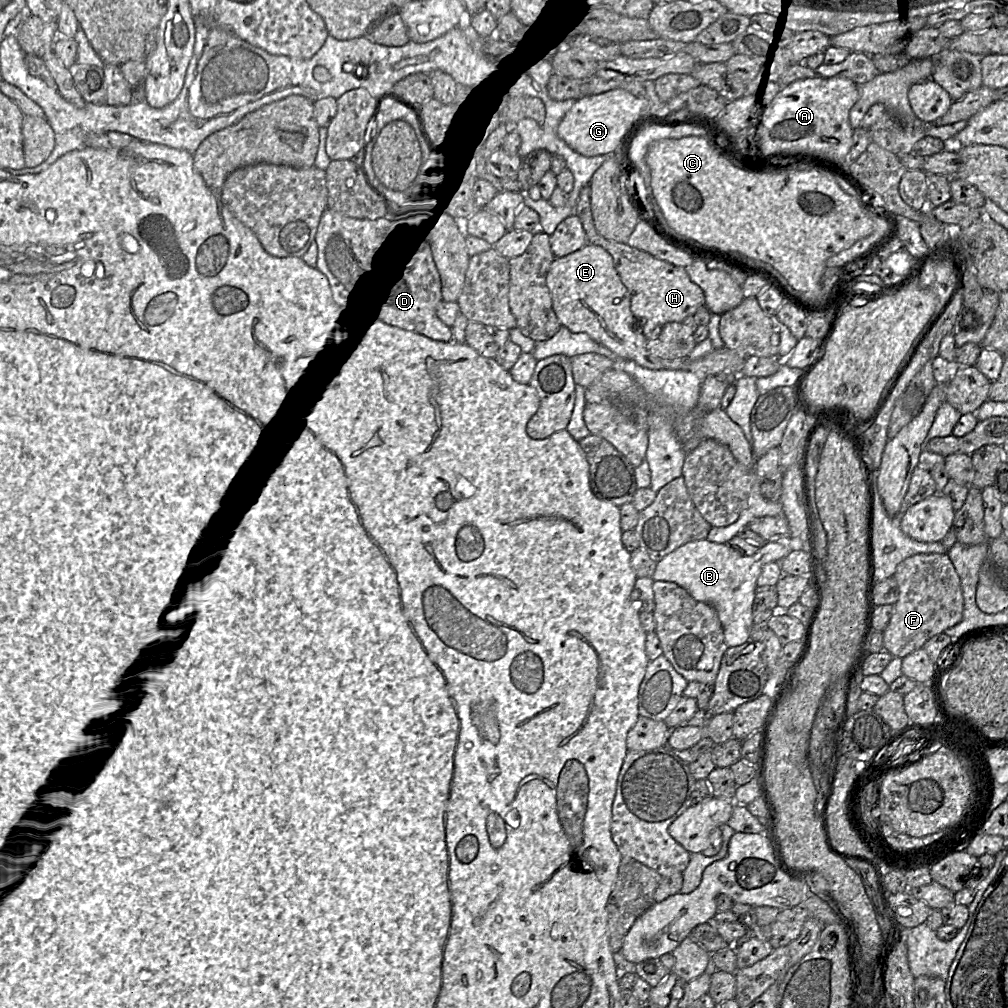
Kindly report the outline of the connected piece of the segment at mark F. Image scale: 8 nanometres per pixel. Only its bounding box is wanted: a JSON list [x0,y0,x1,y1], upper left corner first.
[883,554,963,658]

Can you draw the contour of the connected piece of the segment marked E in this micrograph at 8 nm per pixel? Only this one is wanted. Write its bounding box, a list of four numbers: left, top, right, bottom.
[546,243,748,375]

